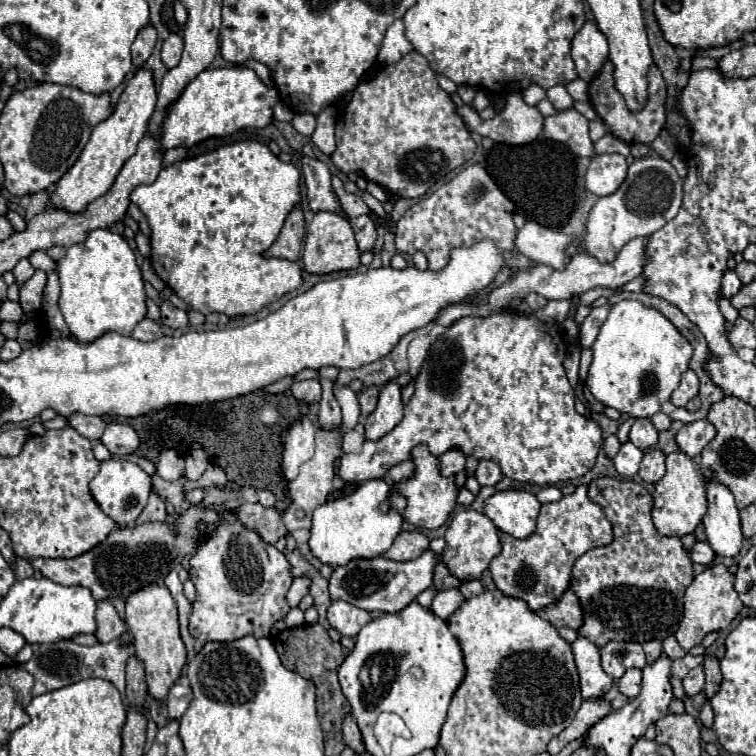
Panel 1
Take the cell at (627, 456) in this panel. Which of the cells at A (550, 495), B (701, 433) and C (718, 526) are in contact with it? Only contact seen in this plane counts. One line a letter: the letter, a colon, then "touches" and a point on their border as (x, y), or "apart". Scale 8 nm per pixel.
A: apart
B: apart
C: apart

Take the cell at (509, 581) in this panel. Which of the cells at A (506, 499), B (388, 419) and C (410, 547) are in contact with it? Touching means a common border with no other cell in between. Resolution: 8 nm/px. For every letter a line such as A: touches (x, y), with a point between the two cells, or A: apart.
A: touches (530, 534)
B: apart
C: apart

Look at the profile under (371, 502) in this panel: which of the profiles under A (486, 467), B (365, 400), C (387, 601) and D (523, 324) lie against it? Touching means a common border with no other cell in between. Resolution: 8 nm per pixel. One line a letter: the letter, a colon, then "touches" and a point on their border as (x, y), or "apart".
A: apart
B: apart
C: touches (359, 558)
D: touches (371, 479)

